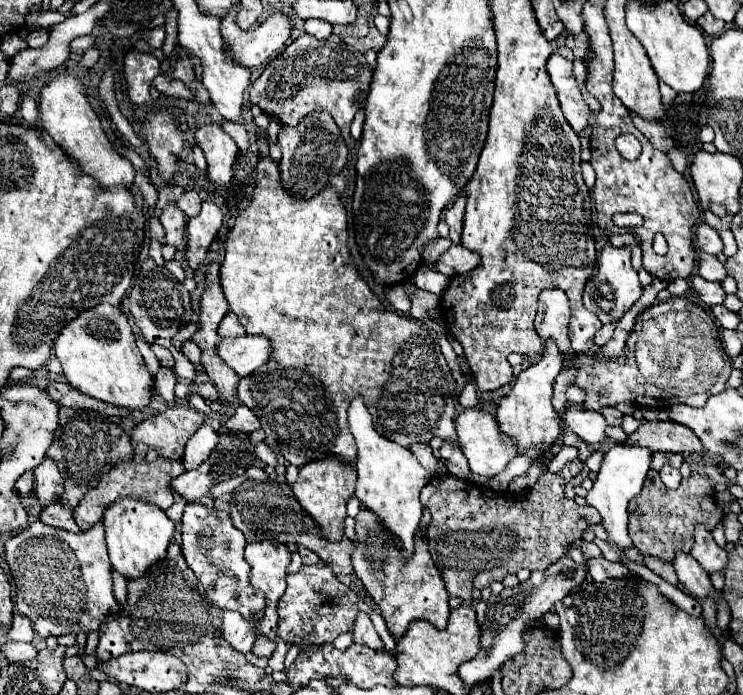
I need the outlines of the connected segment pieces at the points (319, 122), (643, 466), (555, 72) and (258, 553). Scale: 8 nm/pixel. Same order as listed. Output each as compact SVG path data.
M317 111L303 117L303 121L297 127L283 125L279 131L279 143L283 149L281 183L289 187L289 191L295 197L301 199L309 199L315 193L319 193L327 185L329 177L333 177L345 167L349 157L349 149L345 139L341 137L341 129L333 121L333 117L329 117L327 111Z
M621 443L611 447L605 453L597 479L585 497L587 505L595 507L599 511L599 515L605 519L605 527L607 527L607 533L611 535L611 539L617 541L617 545L623 549L629 549L633 545L629 539L629 533L627 533L627 517L629 517L627 505L635 495L639 495L639 491L643 487L643 481L649 471L649 457L651 457L651 451L645 447L627 447Z
M553 53L547 61L547 71L549 71L551 83L555 85L565 119L569 121L569 125L573 127L575 133L583 131L589 123L587 119L589 119L591 111L589 111L587 103L583 101L581 89L573 75L573 63L563 59L559 53Z
M253 541L245 547L245 561L251 565L251 585L255 589L261 589L265 593L265 617L263 617L263 623L261 623L261 633L265 637L269 637L273 643L275 643L275 651L273 651L273 657L269 659L269 667L273 671L283 671L283 661L285 661L285 655L289 651L287 643L277 635L277 625L279 625L279 617L277 617L277 601L279 597L285 593L285 569L287 565L291 563L291 551L287 549L287 545L281 545L281 543L273 543L273 541Z

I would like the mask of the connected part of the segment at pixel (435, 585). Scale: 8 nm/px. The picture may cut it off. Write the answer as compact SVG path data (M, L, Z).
M361 507L359 515L355 517L355 539L353 539L353 569L357 577L363 581L365 589L379 605L381 615L387 621L389 631L395 637L401 637L409 623L415 619L427 619L437 629L445 629L449 619L449 591L441 573L437 571L431 553L427 549L425 529L417 535L417 547L409 559L403 557L403 551L397 547L397 537L385 529L385 525L373 515L367 507Z

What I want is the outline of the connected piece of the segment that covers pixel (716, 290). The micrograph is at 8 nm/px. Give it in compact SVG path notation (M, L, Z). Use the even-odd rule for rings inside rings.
M695 275L691 279L691 287L697 291L697 295L701 297L701 301L709 307L709 305L717 305L717 303L723 303L725 299L725 291L721 287L721 283L715 283L715 281L705 281L703 277Z

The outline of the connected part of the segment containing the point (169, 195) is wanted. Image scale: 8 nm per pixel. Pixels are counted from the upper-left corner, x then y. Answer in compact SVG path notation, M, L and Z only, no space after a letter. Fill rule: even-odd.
M167 185L163 189L159 189L159 201L155 205L155 217L161 217L163 213L163 207L169 205L169 203L175 203L183 193L183 187L177 187L177 185Z

